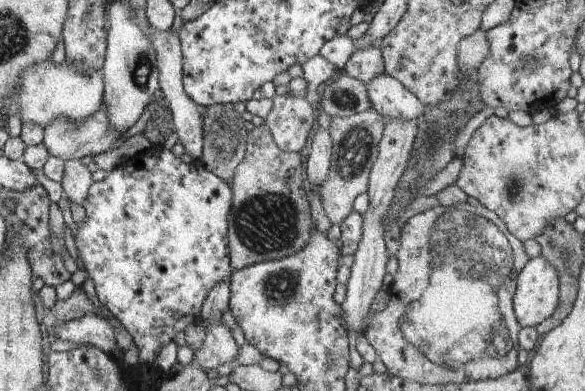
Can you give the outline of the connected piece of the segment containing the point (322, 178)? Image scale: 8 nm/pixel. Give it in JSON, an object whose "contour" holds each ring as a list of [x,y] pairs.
{"contour":[[[315,127],[315,135],[311,138],[311,149],[305,161],[306,180],[311,185],[321,186],[326,181],[330,168],[332,141],[327,131]]]}

